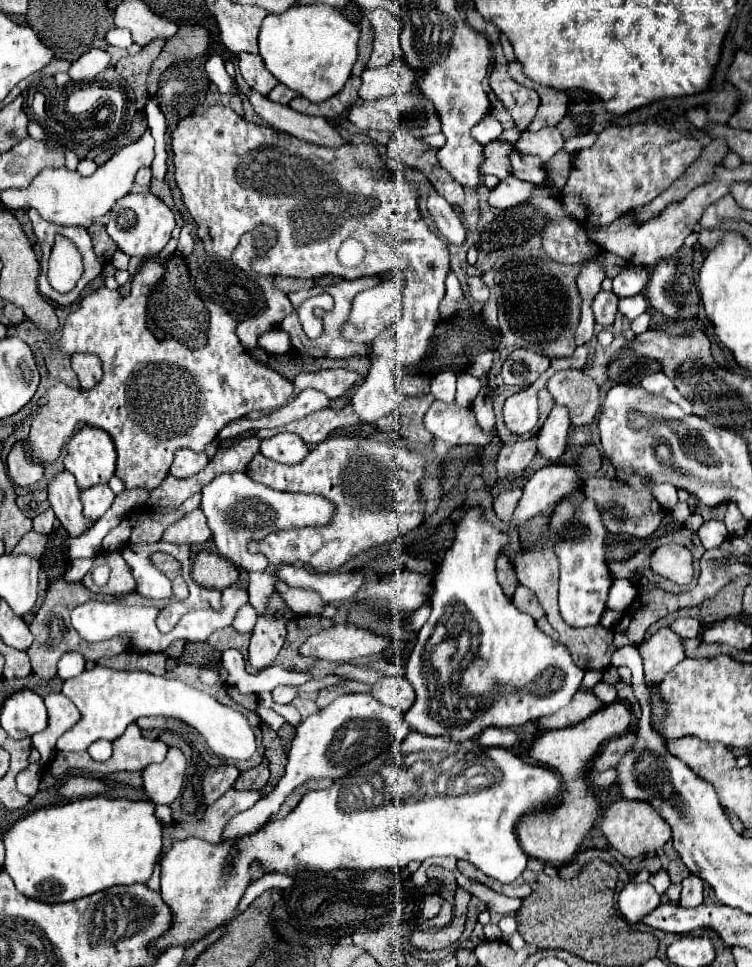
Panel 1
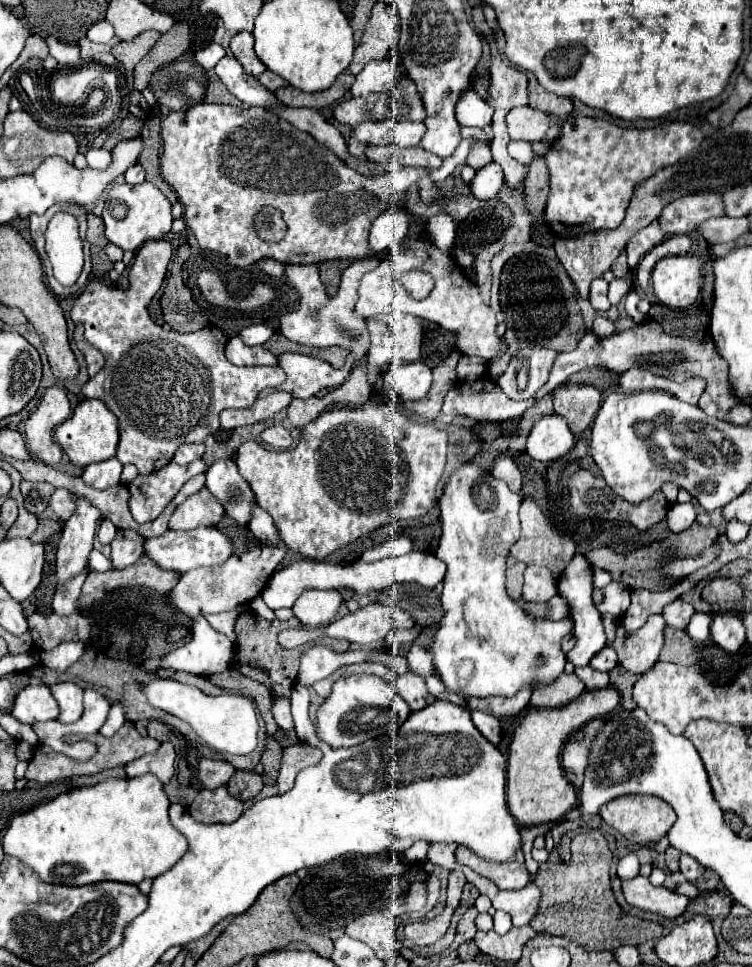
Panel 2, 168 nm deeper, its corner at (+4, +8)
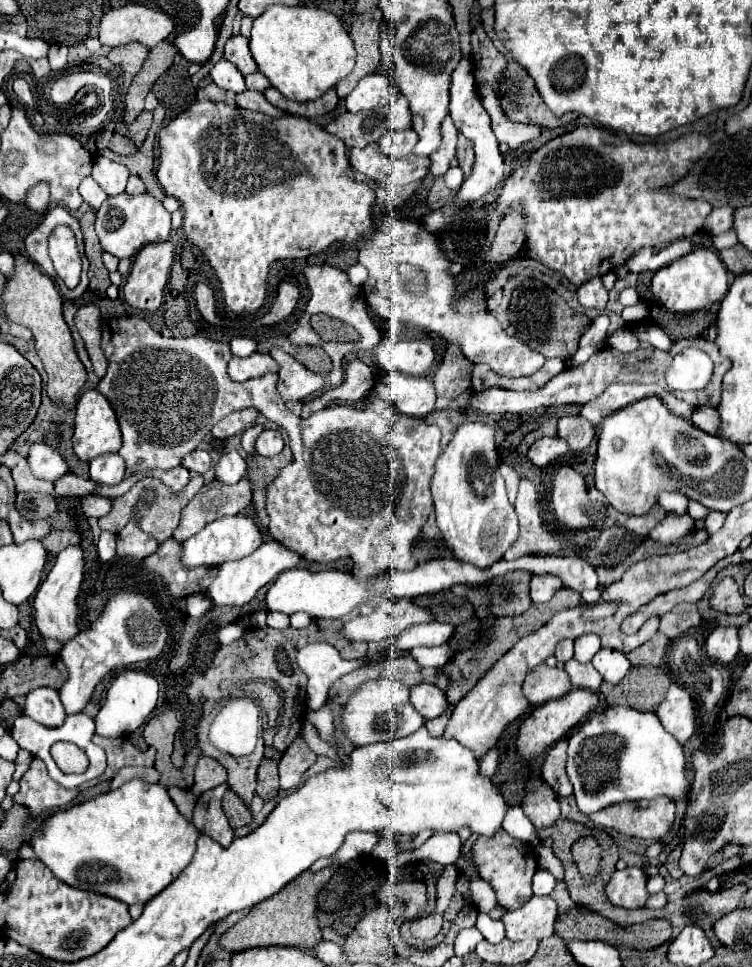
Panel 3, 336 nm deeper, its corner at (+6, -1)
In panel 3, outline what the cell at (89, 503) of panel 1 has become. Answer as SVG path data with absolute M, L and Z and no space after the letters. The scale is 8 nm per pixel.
M118 454L98 456L90 464L90 478L102 486L116 486L124 478L124 460Z

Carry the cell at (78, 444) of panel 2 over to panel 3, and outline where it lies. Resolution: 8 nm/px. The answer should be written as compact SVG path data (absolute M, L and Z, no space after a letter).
M96 390L84 392L76 404L72 444L76 458L82 462L90 462L102 454L116 454L122 446L116 414Z

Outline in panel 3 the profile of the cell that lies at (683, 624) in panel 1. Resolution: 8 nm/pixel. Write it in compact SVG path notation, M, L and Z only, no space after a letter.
M682 602L660 618L660 632L666 634L670 640L674 640L680 634L684 634L686 630L696 628L698 624L700 624L700 614L698 614L696 606Z

